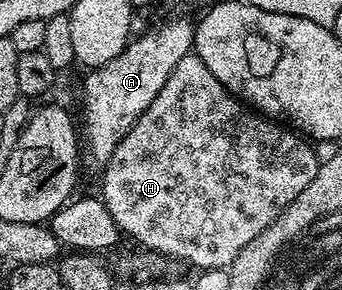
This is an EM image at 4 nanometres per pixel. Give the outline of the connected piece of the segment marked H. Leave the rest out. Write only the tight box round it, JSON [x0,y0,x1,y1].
[103,56,292,271]

